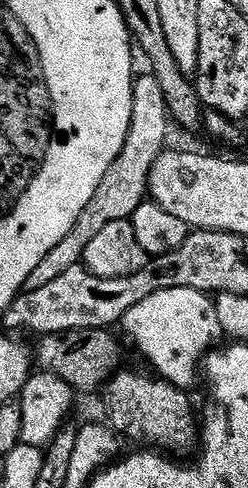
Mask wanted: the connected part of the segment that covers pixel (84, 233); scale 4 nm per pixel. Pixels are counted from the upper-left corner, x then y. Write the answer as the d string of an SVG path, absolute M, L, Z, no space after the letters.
M151 75L138 76L133 83L133 114L127 139L123 143L123 151L119 151L115 163L111 163L107 175L103 175L103 183L99 183L99 191L91 195L91 203L87 203L83 215L79 215L75 227L71 227L63 243L47 251L39 267L31 271L25 289L44 287L54 279L59 279L63 271L71 271L71 267L82 264L87 246L91 244L91 239L95 239L95 235L99 235L99 231L103 231L103 227L132 218L136 209L147 201L151 167L161 154L166 152L165 140L169 137L169 127L171 128L171 118L158 80Z

